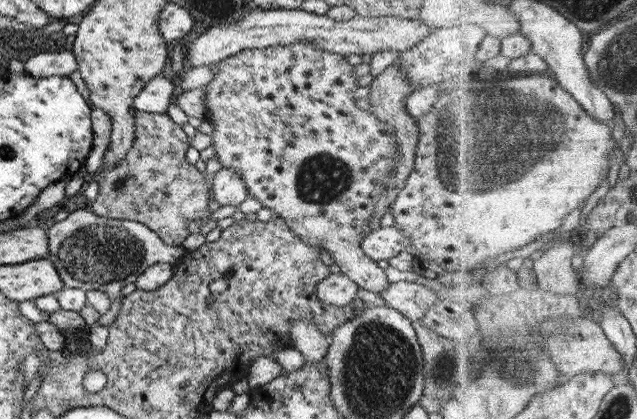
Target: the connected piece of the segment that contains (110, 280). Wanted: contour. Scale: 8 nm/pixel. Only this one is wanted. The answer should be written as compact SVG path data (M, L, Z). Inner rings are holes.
M76 209L61 221L45 230L49 255L47 259L56 269L64 287L78 287L84 291L99 290L110 299L120 295L120 289L126 284L132 284L142 271L152 264L164 262L174 264L186 251L181 246L168 246L158 238L147 226L131 220L108 219L95 216L92 212Z

